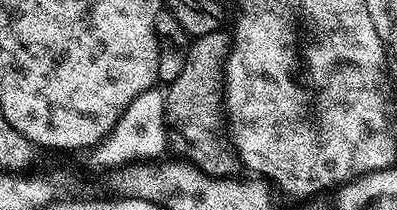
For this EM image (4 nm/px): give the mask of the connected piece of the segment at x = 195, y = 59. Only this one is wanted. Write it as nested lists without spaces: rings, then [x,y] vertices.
[[[226,30],[206,32],[204,36],[194,37],[186,49],[181,74],[177,74],[175,81],[165,88],[165,115],[168,121],[174,127],[176,124],[180,134],[191,143],[190,163],[210,176],[235,176],[235,167],[238,169],[241,164],[235,145],[225,131],[225,65],[232,43],[232,33]]]

